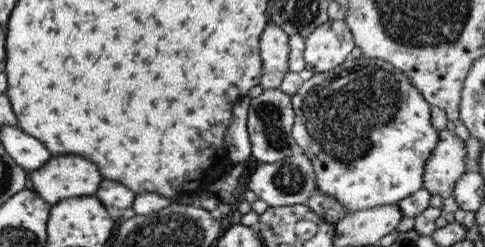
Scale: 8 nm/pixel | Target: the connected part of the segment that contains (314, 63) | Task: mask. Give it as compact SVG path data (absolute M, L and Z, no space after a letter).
M328 19L304 37L304 68L315 74L331 71L350 58L354 42L344 21Z

